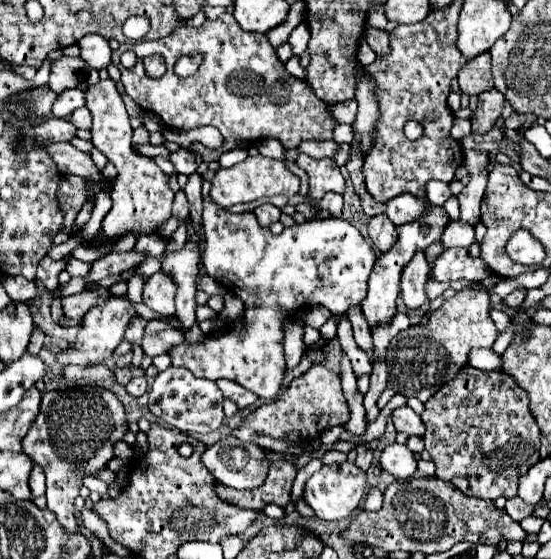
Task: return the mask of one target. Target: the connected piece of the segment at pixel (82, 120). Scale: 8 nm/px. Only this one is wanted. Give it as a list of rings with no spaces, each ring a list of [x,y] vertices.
[[[86,107],[76,109],[76,111],[72,113],[70,121],[72,121],[78,129],[90,129],[90,125],[92,125],[92,117],[90,117],[90,111],[88,111]]]

